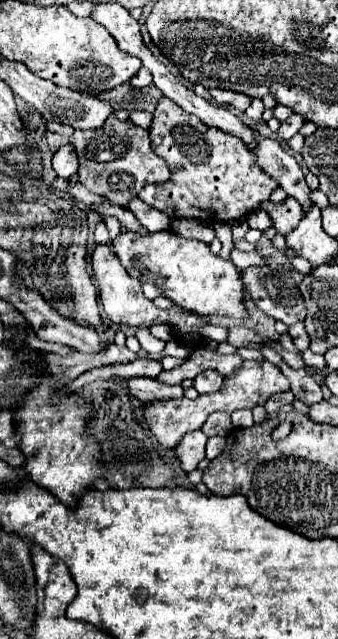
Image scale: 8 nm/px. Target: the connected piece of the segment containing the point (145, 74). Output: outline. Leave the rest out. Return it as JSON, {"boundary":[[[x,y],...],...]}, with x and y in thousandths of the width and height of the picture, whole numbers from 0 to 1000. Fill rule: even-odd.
{"boundary":[[[417,105],[417,108],[388,121],[382,130],[388,130],[393,136],[435,136],[435,133],[453,130],[453,121],[447,121],[447,114],[441,114],[429,105]]]}

